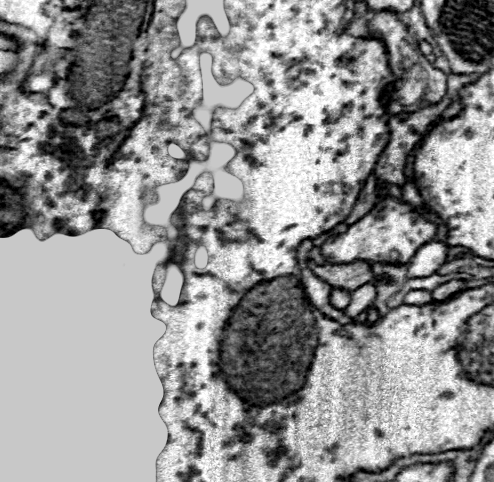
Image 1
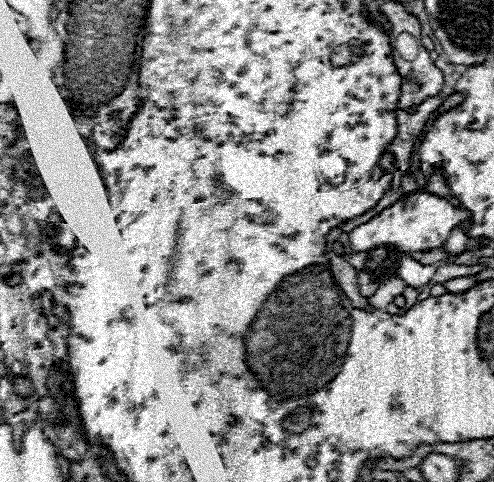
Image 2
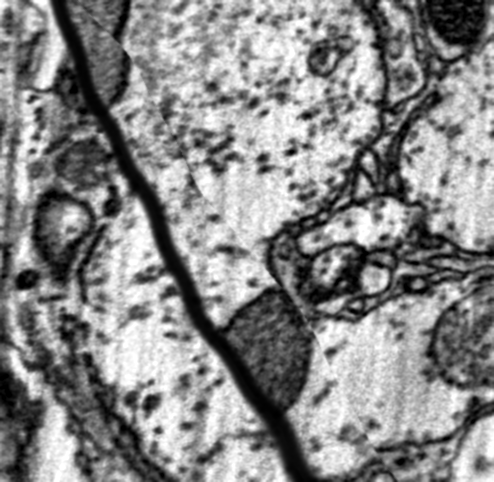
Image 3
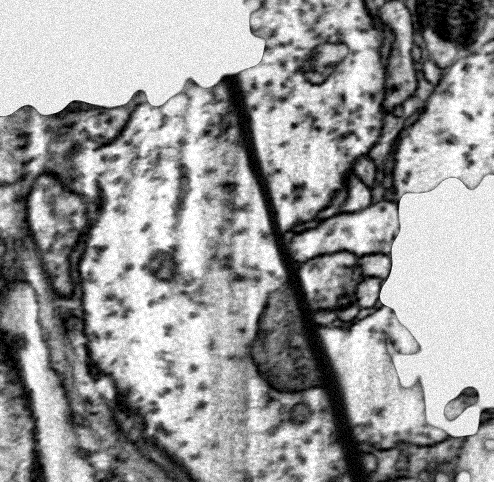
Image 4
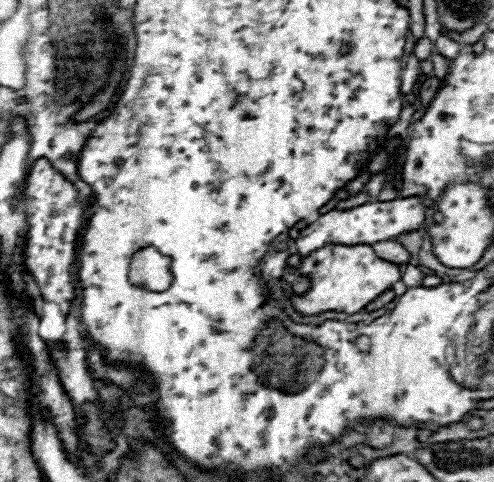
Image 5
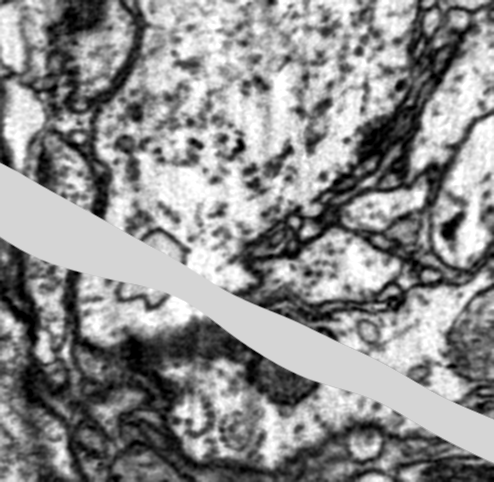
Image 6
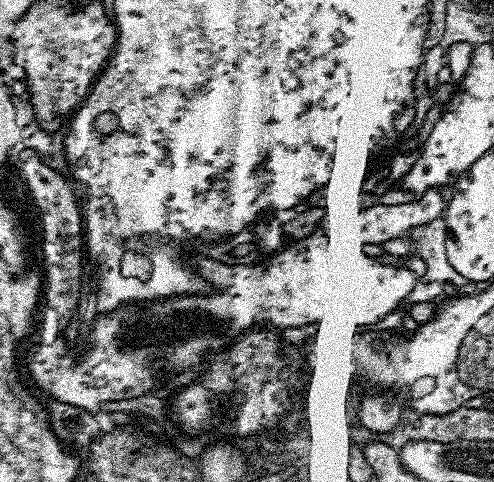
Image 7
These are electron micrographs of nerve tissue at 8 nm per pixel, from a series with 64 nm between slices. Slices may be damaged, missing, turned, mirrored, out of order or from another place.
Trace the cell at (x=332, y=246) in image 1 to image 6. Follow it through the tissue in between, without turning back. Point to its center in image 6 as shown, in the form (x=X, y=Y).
(x=373, y=212)

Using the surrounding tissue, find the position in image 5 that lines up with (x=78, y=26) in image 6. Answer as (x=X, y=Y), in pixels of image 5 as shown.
(x=73, y=38)

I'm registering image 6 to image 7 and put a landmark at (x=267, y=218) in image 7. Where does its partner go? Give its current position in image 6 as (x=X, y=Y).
(x=289, y=211)

